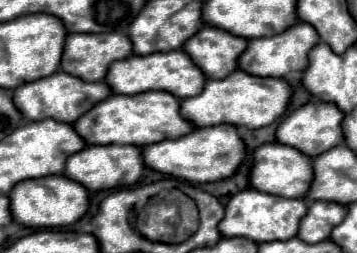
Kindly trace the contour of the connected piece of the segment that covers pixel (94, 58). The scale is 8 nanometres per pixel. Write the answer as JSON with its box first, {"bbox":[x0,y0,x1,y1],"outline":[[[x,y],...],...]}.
{"bbox":[61,33,133,81],"outline":[[[125,33],[109,35],[67,35],[61,55],[61,69],[83,81],[103,81],[113,61],[133,53]]]}

